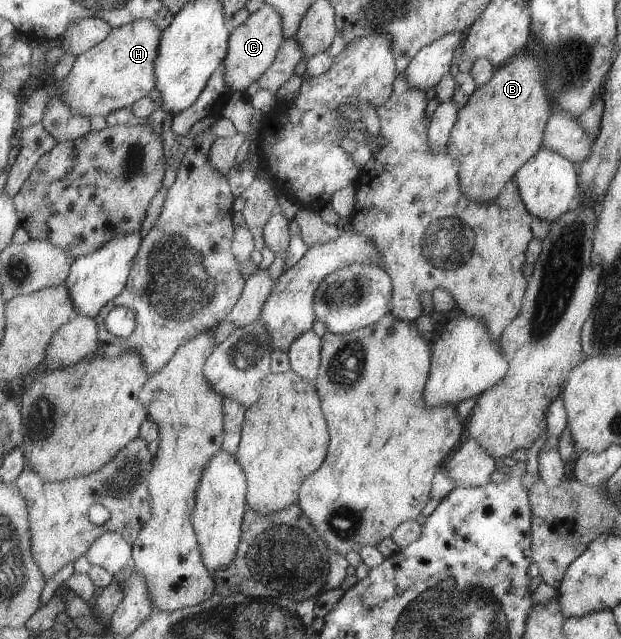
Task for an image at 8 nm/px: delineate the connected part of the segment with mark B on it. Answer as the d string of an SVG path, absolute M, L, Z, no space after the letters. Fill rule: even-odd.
M516 55L510 62L498 68L492 79L478 87L470 101L459 111L451 133L449 149L459 152L459 180L462 191L475 202L488 203L498 199L503 189L519 169L543 148L543 139L548 120L555 110L544 83L544 65L536 63L530 55Z

